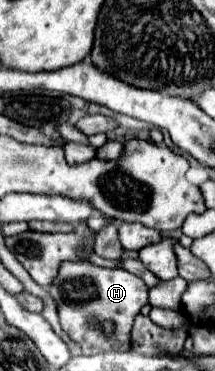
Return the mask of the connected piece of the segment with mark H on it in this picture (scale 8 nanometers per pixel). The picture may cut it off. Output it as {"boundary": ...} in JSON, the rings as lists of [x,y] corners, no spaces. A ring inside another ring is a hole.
{"boundary":[[[67,262],[59,268],[59,276],[53,280],[49,294],[59,304],[59,320],[63,330],[77,342],[85,344],[85,354],[97,354],[103,352],[109,344],[121,344],[129,346],[129,332],[133,326],[135,316],[139,310],[149,304],[149,288],[145,282],[127,272],[127,270],[109,270],[99,268],[91,262]],[[89,316],[95,316],[99,320],[113,320],[115,322],[115,334],[105,336],[101,330],[87,326]]]}

